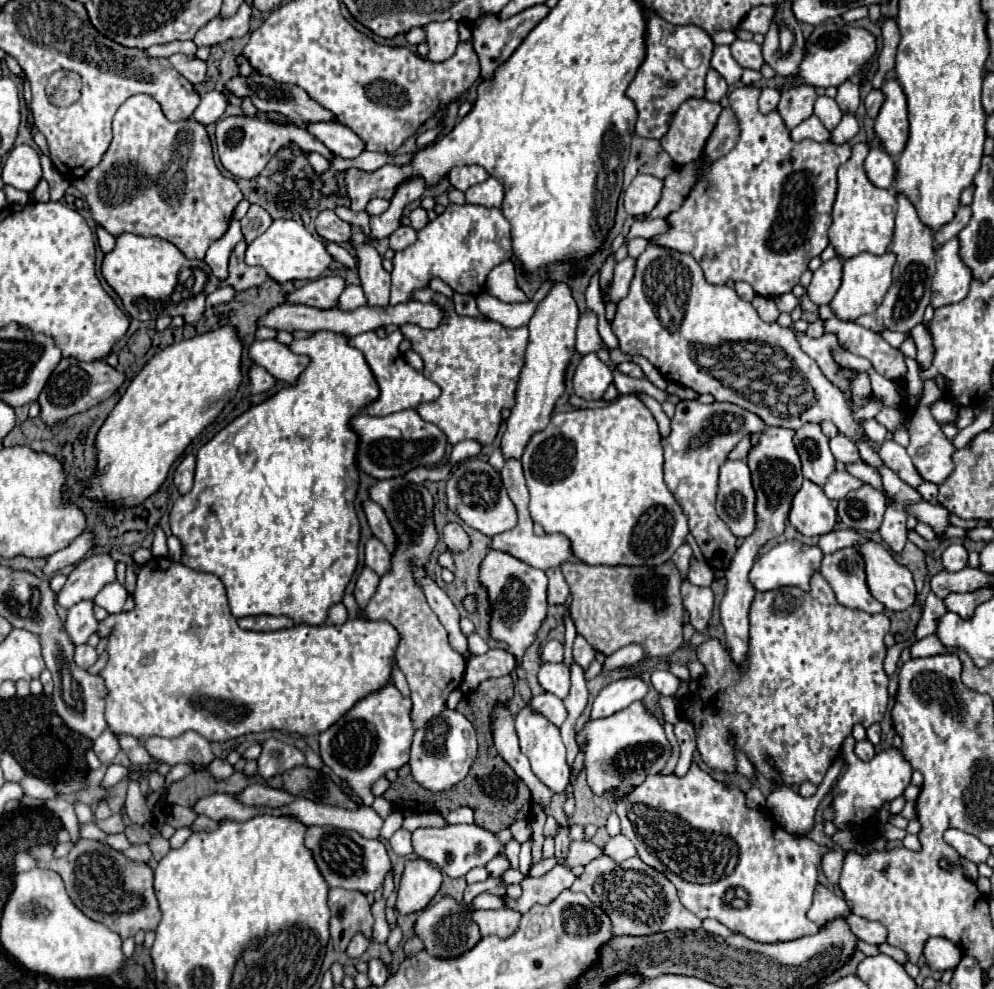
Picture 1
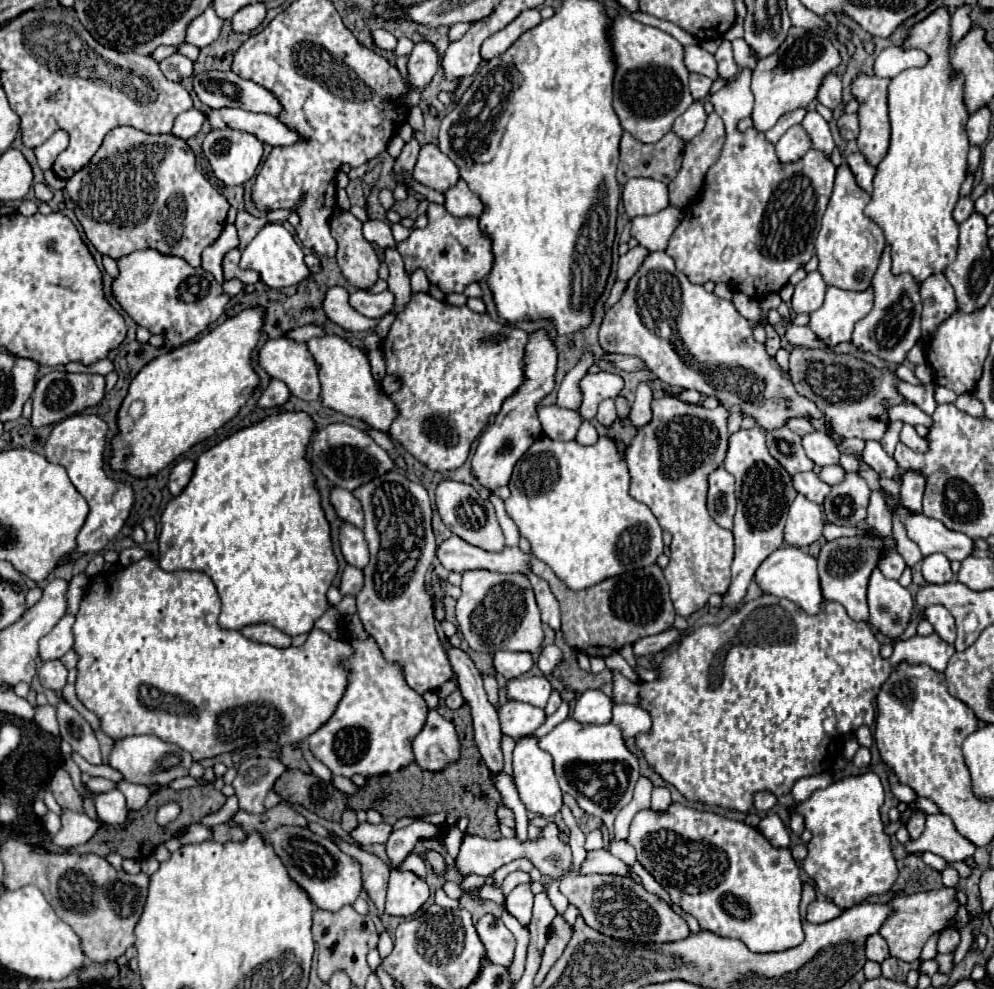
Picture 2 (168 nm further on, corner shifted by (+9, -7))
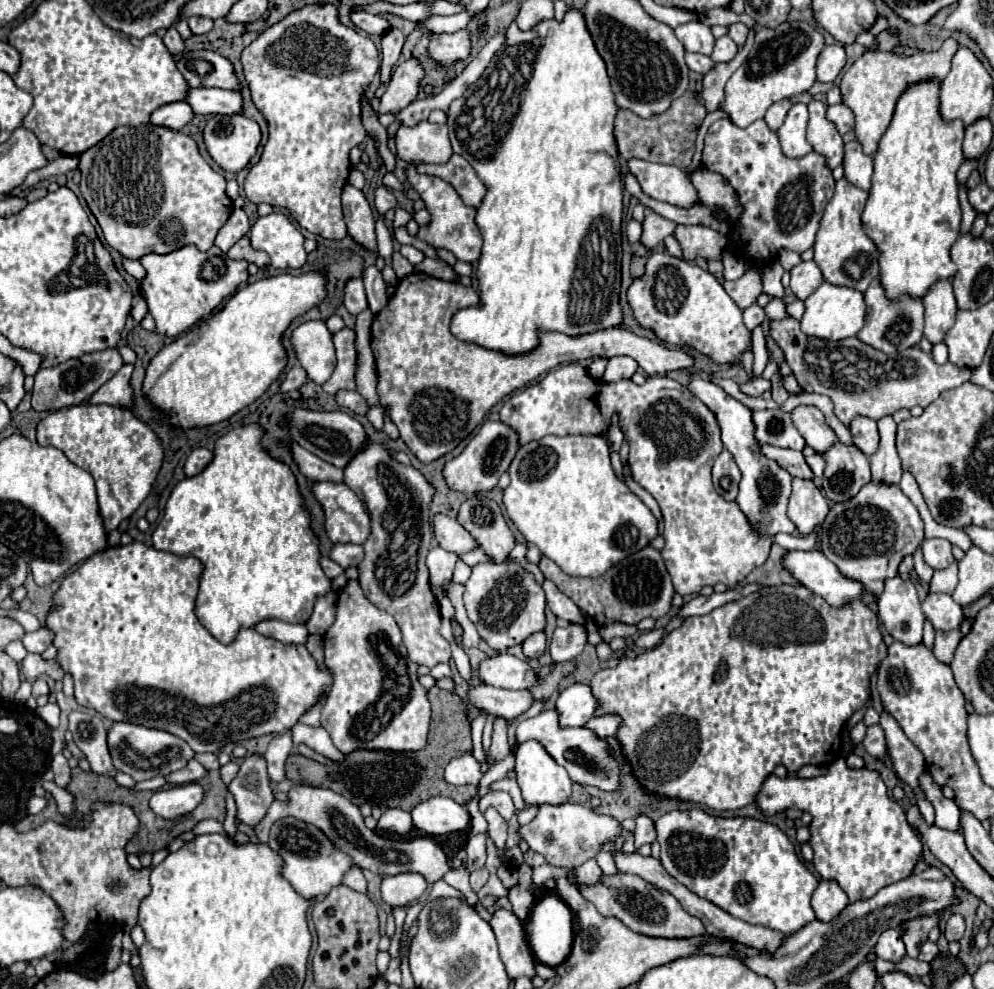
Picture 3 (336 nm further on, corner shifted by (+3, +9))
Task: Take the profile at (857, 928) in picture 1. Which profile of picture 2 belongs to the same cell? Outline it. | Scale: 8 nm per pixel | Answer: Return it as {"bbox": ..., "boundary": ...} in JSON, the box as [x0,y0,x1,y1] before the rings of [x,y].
{"bbox":[866,934,888,962],"boundary":[[[872,934],[866,938],[866,958],[874,962],[882,962],[884,958],[888,958],[886,940],[880,934]]]}

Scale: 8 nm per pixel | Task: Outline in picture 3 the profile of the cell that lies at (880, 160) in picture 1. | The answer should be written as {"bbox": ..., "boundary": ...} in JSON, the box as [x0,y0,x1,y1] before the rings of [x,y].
{"bbox":[844,142,872,190],"boundary":[[[848,142],[844,144],[844,178],[852,182],[858,188],[870,190],[870,178],[872,178],[872,156],[866,156],[860,148],[860,144]]]}

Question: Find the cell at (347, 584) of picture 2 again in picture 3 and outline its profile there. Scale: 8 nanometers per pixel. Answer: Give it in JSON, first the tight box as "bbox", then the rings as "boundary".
{"bbox":[330,544,364,568],"boundary":[[[334,544],[334,548],[330,550],[330,558],[338,562],[342,568],[358,566],[364,558],[364,548],[358,544]]]}

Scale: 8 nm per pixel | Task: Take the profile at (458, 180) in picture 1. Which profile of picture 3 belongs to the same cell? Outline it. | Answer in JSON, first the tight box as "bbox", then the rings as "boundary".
{"bbox":[396,120,452,164],"boundary":[[[428,120],[416,126],[404,126],[396,130],[396,152],[406,162],[430,162],[442,164],[452,156],[446,124],[430,124]]]}

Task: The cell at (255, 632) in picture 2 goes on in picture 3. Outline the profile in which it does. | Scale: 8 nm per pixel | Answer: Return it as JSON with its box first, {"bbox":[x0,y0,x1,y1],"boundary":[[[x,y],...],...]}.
{"bbox":[254,620,308,644],"boundary":[[[264,620],[254,628],[266,638],[274,638],[282,644],[306,644],[308,630],[304,624],[288,624],[282,620]]]}

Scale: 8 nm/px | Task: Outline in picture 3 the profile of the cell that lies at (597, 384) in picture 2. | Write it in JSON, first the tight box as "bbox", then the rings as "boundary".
{"bbox":[602,356,638,382],"boundary":[[[628,356],[610,358],[602,380],[606,380],[606,382],[618,382],[622,378],[632,378],[632,374],[636,372],[636,368],[638,368],[638,362],[632,360],[632,358],[628,358]]]}

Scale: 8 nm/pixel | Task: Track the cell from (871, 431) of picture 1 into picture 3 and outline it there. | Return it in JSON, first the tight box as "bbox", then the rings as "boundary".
{"bbox":[770,318,972,426],"boundary":[[[794,318],[772,320],[770,336],[782,348],[784,358],[802,390],[828,396],[834,404],[834,414],[846,426],[852,416],[868,416],[872,420],[878,420],[880,416],[894,414],[900,408],[926,408],[940,396],[940,392],[958,388],[972,376],[972,370],[966,366],[956,366],[952,362],[936,364],[934,358],[922,352],[918,346],[906,348],[892,356],[868,348],[858,338],[838,342],[812,340],[810,336],[804,336],[800,332],[800,324]]]}

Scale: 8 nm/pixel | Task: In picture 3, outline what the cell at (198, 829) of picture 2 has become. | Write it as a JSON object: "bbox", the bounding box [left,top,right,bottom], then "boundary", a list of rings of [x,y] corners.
{"bbox":[268,818,352,900],"boundary":[[[292,818],[278,820],[272,826],[268,846],[284,862],[280,870],[282,878],[286,878],[292,884],[292,888],[306,900],[326,896],[334,886],[340,886],[342,876],[352,866],[352,860],[348,860],[344,852],[336,852],[336,848],[332,848],[332,842],[318,828],[312,828],[310,824],[300,824],[300,820]]]}

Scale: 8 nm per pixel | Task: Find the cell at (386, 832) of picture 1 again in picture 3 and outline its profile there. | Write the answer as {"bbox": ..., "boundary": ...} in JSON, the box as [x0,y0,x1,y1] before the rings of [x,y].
{"bbox":[476,754,515,797],"boundary":[[[509,754],[504,760],[492,766],[481,778],[476,796],[483,797],[489,792],[492,783],[505,779],[507,773],[515,766],[515,754]]]}

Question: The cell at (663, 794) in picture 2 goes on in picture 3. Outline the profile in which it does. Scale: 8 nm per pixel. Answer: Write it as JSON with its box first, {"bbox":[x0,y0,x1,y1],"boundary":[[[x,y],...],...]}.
{"bbox":[634,816,656,852],"boundary":[[[638,816],[636,818],[636,830],[634,830],[634,848],[638,852],[638,848],[642,844],[652,844],[656,840],[656,830],[654,830],[654,824],[648,816]]]}

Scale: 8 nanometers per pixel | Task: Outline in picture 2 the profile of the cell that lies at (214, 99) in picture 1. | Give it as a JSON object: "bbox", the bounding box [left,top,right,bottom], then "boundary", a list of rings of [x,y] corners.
{"bbox":[172,108,206,140],"boundary":[[[190,108],[188,112],[182,112],[182,116],[178,116],[178,120],[174,122],[172,134],[178,136],[178,138],[188,140],[188,138],[192,138],[192,136],[196,136],[200,132],[204,120],[206,120],[206,116],[200,110]]]}

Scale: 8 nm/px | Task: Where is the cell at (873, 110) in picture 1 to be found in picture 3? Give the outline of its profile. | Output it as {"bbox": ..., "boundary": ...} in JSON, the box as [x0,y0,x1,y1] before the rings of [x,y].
{"bbox":[826,104,854,134],"boundary":[[[844,104],[828,106],[828,110],[826,110],[826,120],[830,120],[840,134],[850,132],[850,130],[852,130],[852,124],[854,124],[852,110],[850,110],[850,108],[844,108]]]}

